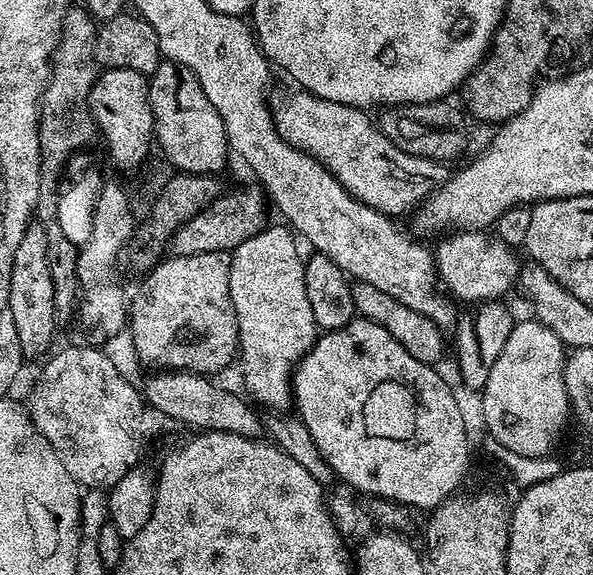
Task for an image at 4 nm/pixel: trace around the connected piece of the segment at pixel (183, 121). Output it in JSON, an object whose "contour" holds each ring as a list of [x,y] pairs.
{"contour":[[[163,60],[156,71],[149,74],[150,106],[154,116],[154,135],[156,145],[175,166],[184,173],[221,174],[226,165],[228,146],[226,132],[220,115],[208,103],[196,75],[188,67],[177,65],[174,61]]]}

